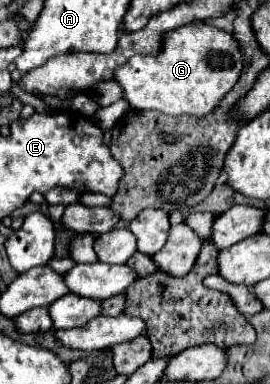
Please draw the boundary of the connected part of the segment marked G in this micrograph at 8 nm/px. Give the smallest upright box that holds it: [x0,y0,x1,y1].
[114,24,244,116]

